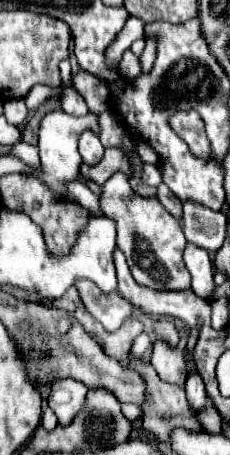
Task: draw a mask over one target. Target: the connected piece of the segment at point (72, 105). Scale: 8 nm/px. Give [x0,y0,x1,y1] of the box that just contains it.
[61,89,87,117]

